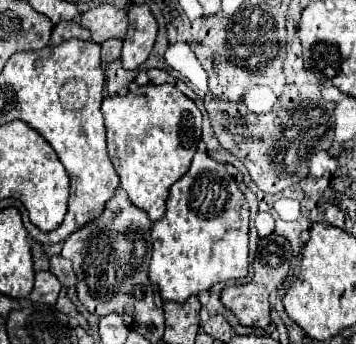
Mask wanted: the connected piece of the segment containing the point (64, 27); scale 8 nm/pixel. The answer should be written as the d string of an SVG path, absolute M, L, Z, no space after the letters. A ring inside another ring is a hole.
M59 22L57 26L53 26L53 36L51 36L51 44L59 46L65 40L71 38L79 38L79 40L89 40L91 34L89 30L81 28L77 22Z

